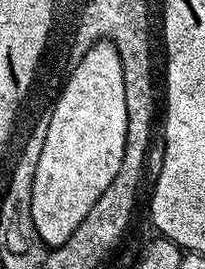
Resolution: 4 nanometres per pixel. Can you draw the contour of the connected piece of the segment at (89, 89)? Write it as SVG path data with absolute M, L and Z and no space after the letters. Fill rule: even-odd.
M101 40L93 42L87 47L88 50L80 58L80 63L71 67L70 73L63 81L62 89L57 98L58 108L54 108L47 115L48 131L44 137L42 144L42 156L38 156L38 168L34 172L34 188L32 189L31 212L34 220L34 228L38 232L38 236L43 240L44 245L53 248L66 244L74 230L85 220L86 214L90 212L90 208L97 203L98 198L102 196L102 192L109 187L110 182L114 180L114 176L118 175L118 170L122 164L122 156L124 155L124 145L126 144L126 84L122 80L122 60L118 56L118 52L112 47L111 42Z

